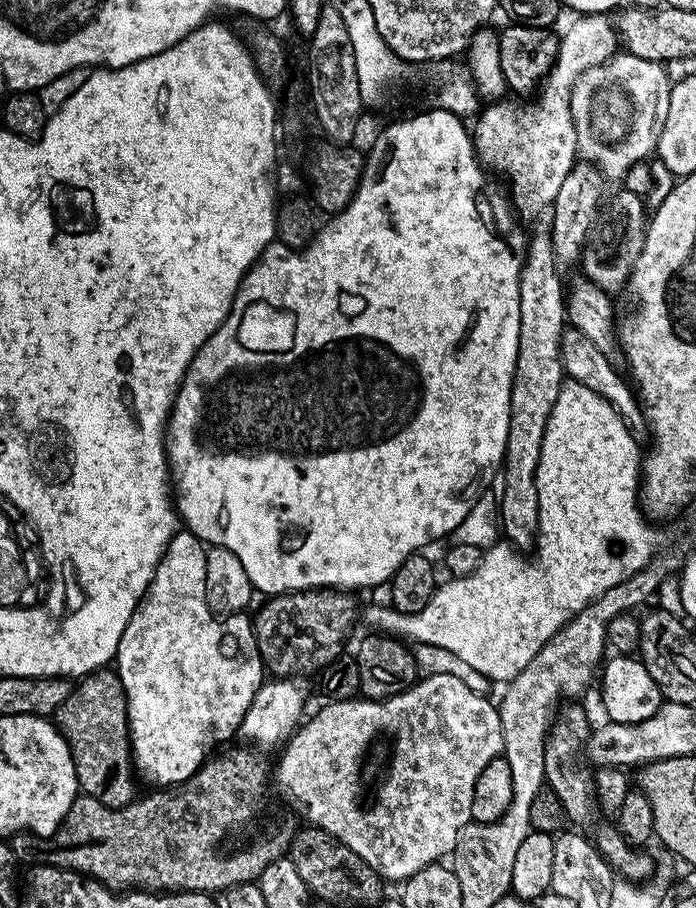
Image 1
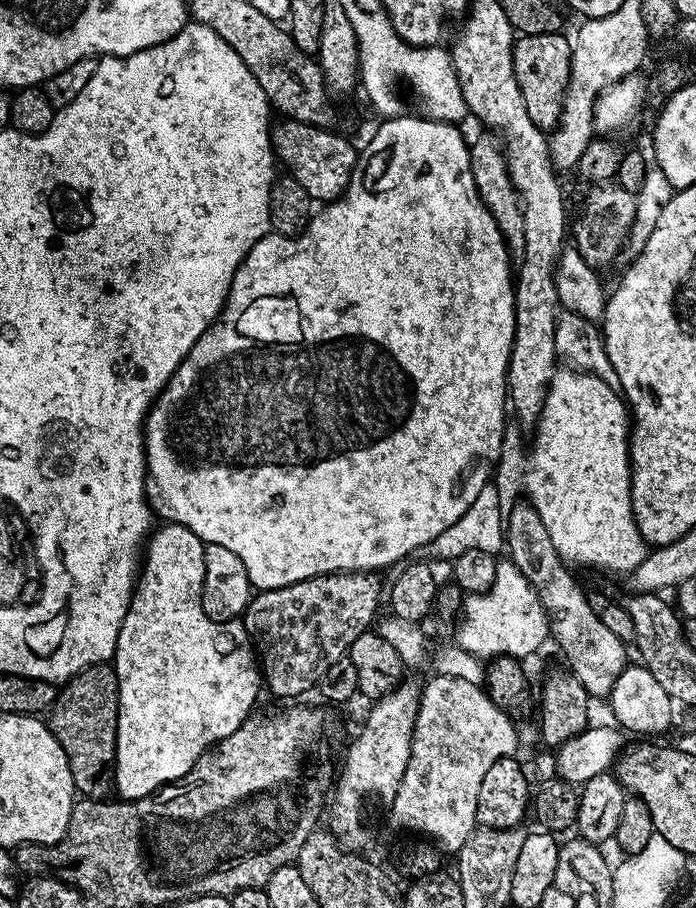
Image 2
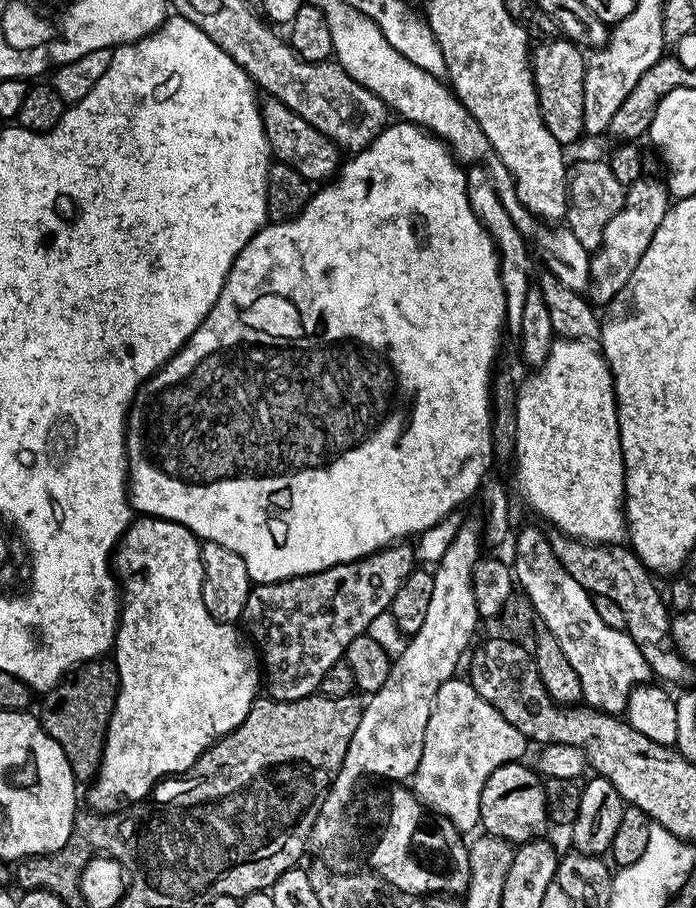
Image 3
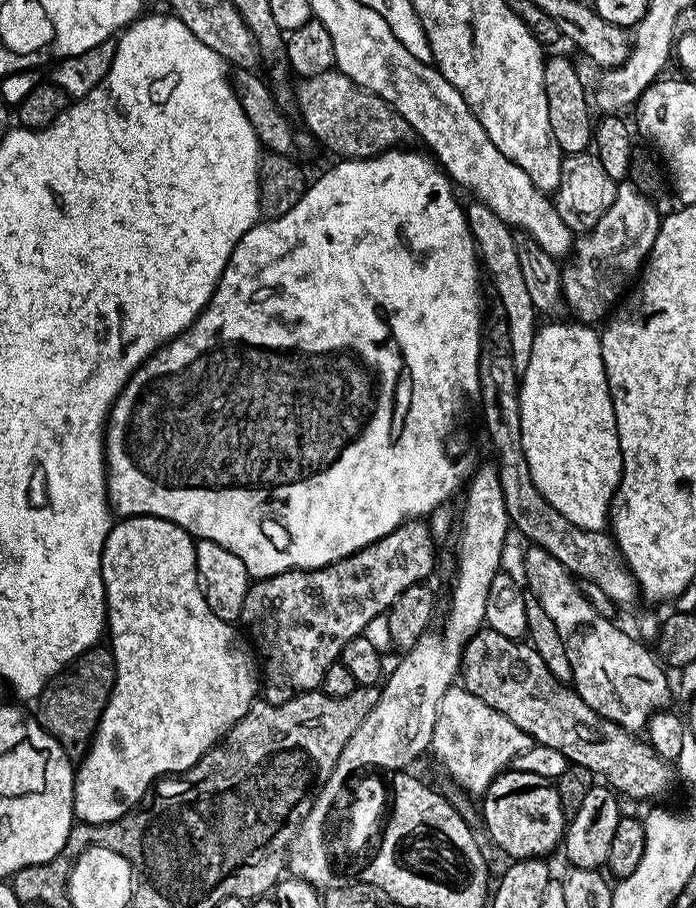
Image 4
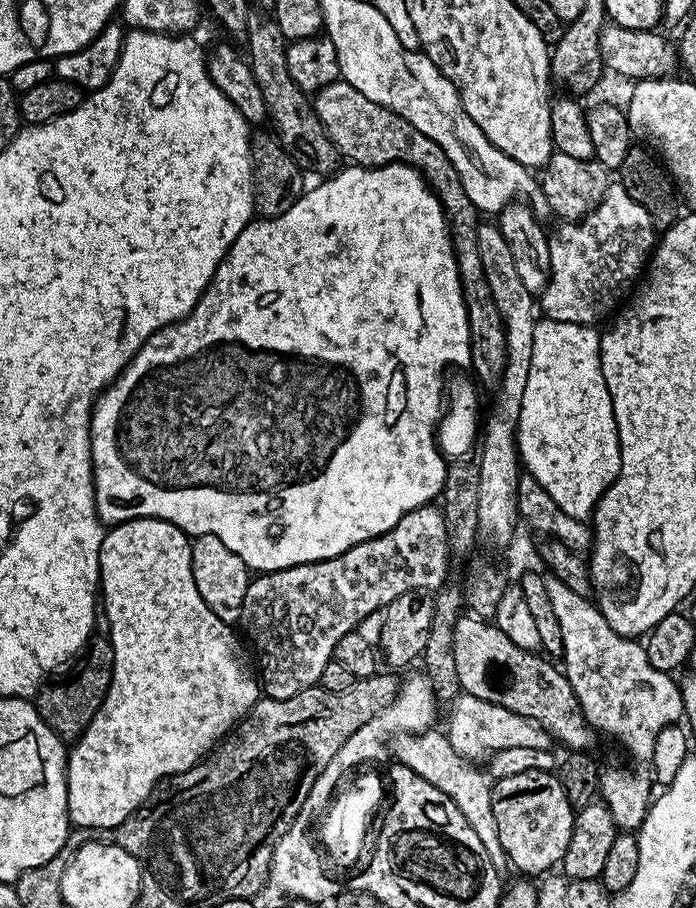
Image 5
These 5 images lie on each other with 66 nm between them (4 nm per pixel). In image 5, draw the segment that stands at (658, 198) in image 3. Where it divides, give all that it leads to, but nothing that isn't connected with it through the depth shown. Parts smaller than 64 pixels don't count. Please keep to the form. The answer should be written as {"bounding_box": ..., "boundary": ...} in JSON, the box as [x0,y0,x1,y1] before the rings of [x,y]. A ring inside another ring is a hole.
{"bounding_box":[538,180,656,326],"boundary":[[[618,180],[609,183],[604,199],[579,222],[561,224],[564,225],[557,230],[556,236],[554,232],[554,239],[549,241],[551,274],[538,298],[539,307],[541,304],[543,310],[541,313],[545,319],[552,321],[589,326],[598,324],[598,321],[619,307],[625,299],[624,294],[628,290],[630,292],[641,277],[656,244],[656,229],[645,208],[630,198],[624,184]]]}

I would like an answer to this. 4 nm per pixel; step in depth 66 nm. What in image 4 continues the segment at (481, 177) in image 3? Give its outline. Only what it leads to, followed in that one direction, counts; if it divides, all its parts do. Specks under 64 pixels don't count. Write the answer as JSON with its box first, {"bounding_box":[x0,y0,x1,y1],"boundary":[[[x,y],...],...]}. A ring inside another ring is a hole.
{"bounding_box":[466,199,538,369],"boundary":[[[473,199],[472,205],[467,205],[466,215],[468,229],[476,240],[478,259],[483,271],[492,279],[492,288],[496,291],[499,307],[504,309],[506,322],[510,330],[510,350],[514,354],[514,362],[517,369],[524,369],[530,362],[530,350],[534,346],[536,329],[538,327],[538,313],[536,304],[530,302],[530,294],[522,275],[521,260],[518,258],[518,236],[515,231],[502,218],[490,210],[482,201]],[[537,319],[537,320],[536,320]]]}

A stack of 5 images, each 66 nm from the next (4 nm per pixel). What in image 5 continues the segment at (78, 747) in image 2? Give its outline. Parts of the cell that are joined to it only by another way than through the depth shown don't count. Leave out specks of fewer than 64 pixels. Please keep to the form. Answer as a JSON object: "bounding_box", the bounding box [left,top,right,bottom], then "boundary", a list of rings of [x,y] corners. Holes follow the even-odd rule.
{"bounding_box":[34,635,114,742],"boundary":[[[93,635],[71,662],[57,668],[40,685],[34,697],[40,717],[58,733],[61,740],[65,742],[79,740],[84,727],[91,722],[94,714],[98,714],[110,690],[113,674],[114,650],[111,639],[107,635]]]}

